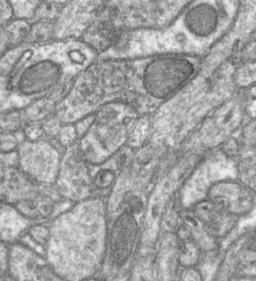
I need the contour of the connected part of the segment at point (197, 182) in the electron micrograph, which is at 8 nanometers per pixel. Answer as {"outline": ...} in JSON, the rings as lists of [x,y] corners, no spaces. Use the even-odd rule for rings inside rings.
{"outline":[[[221,147],[211,150],[179,189],[181,209],[193,209],[198,202],[208,199],[209,189],[215,183],[238,180],[237,159],[228,156]]]}

